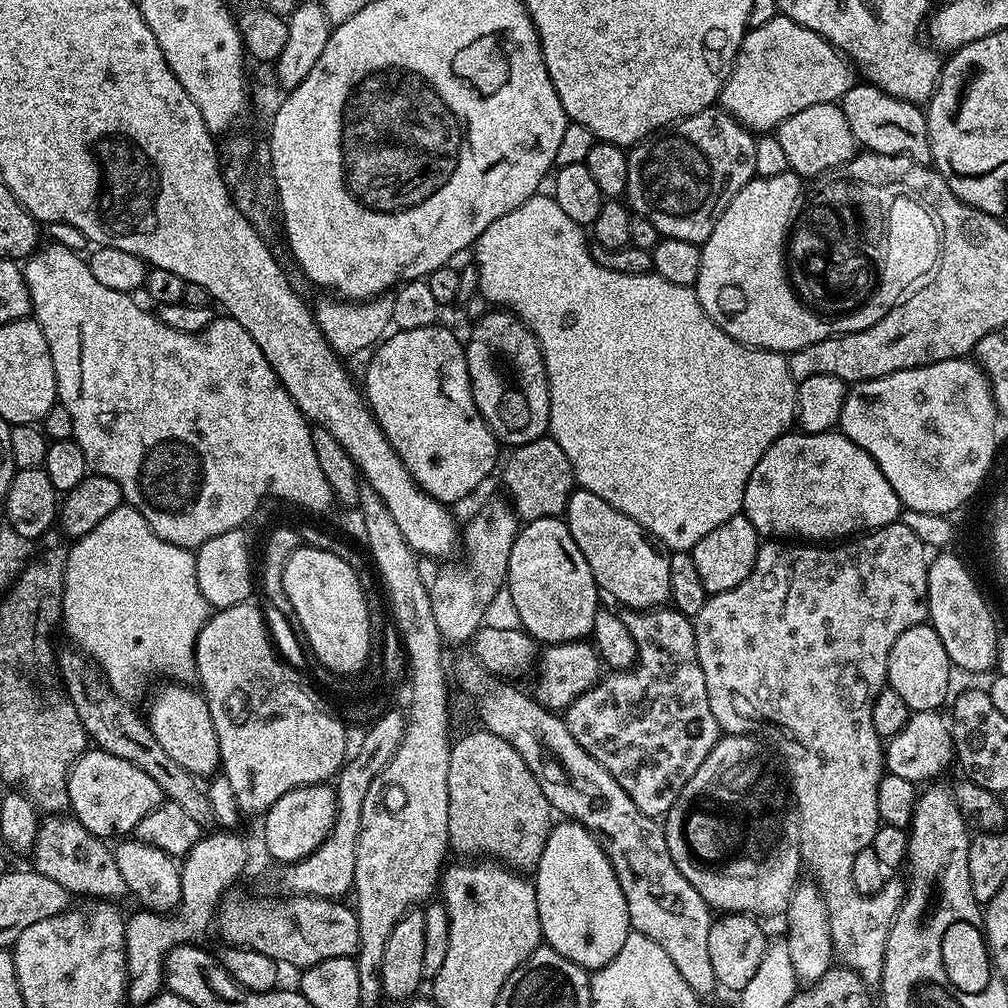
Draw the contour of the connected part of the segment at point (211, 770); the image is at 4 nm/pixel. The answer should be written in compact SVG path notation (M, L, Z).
M168 682L156 692L152 705L146 711L149 729L159 745L178 762L179 766L197 778L211 778L220 768L218 734L210 718L210 706L195 687L184 682Z

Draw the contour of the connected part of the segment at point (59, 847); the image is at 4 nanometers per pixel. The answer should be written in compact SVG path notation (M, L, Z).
M48 814L40 821L40 829L36 835L36 841L30 853L32 859L31 867L35 871L46 874L46 878L54 878L58 886L62 886L69 894L76 892L80 896L92 896L88 898L99 898L104 902L119 901L119 896L129 895L126 882L122 882L122 874L118 871L118 862L111 847L107 848L105 841L99 836L90 834L82 822L78 822L71 814Z

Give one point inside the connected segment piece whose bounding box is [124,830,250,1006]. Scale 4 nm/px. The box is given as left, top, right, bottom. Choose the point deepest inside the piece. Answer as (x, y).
(218, 859)

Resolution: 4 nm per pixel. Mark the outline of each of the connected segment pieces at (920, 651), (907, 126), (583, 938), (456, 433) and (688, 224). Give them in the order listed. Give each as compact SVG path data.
M925 622L910 626L910 630L902 630L902 634L898 634L898 642L894 642L888 655L887 687L898 690L898 695L906 701L909 713L943 709L944 699L945 704L949 699L948 683L952 675L954 669L946 654L946 646L942 646L942 638L938 638L931 624Z
M867 82L853 83L852 89L839 101L839 105L846 114L846 122L850 122L850 130L861 149L878 154L909 156L919 164L932 164L928 117L921 105L894 98Z
M560 823L546 838L546 850L534 869L540 935L562 958L595 970L609 964L626 942L630 931L626 898L599 840L581 824Z
M435 323L422 330L393 331L367 357L368 369L364 372L364 384L362 380L362 395L390 446L394 446L406 470L410 470L414 482L418 482L418 486L439 504L453 506L466 499L495 468L497 471L498 441L474 402L468 353L461 337L459 340L450 329L440 327Z
M719 106L702 110L685 120L667 124L646 139L631 145L628 152L630 178L627 203L637 216L644 216L660 231L661 237L682 238L682 242L703 245L710 238L722 210L730 206L734 194L742 190L756 176L754 146L757 137Z

